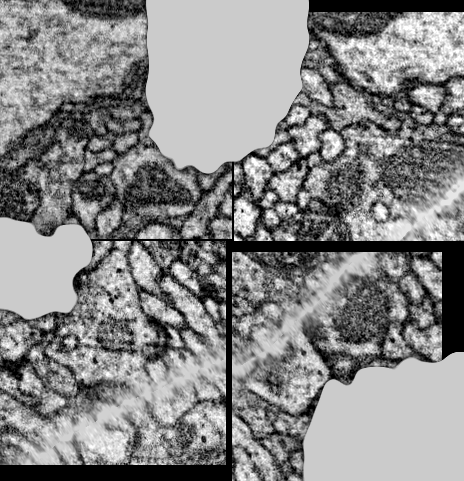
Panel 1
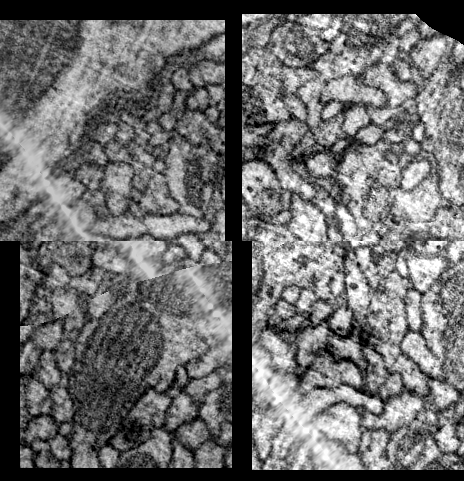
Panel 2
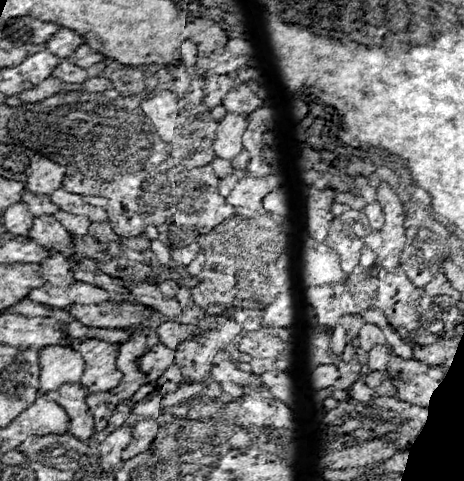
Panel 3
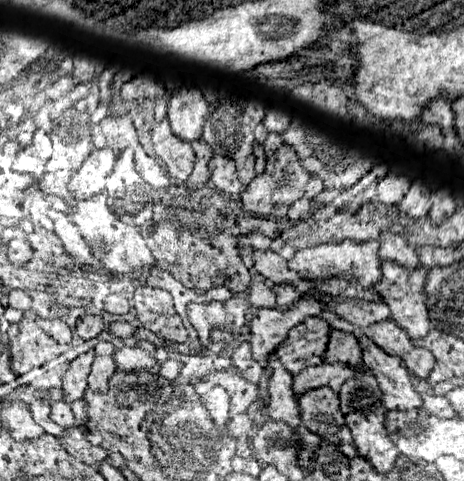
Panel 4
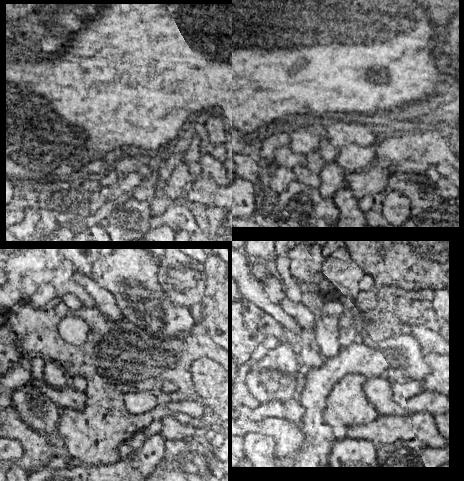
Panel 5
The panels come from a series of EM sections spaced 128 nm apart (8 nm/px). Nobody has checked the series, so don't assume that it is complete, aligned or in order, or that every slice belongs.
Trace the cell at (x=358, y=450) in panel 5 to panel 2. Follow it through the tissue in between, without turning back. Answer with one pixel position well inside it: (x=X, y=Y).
(x=374, y=443)

